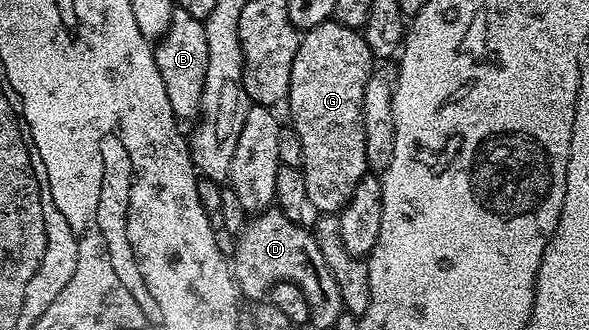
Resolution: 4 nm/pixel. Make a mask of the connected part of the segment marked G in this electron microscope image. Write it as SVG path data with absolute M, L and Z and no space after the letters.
M327 19L325 23L319 23L303 32L300 36L300 44L298 45L298 53L294 53L294 65L290 69L290 89L288 90L288 98L286 100L286 108L292 114L290 125L298 133L298 141L302 141L302 170L306 177L306 197L309 204L320 213L338 213L346 205L346 201L350 201L350 197L354 193L354 189L358 185L358 181L362 181L364 175L369 174L370 168L366 161L366 137L364 136L364 110L362 109L362 93L366 93L366 81L372 76L374 70L374 60L372 51L366 45L363 34L357 28L347 27L341 23L337 23L335 19Z

